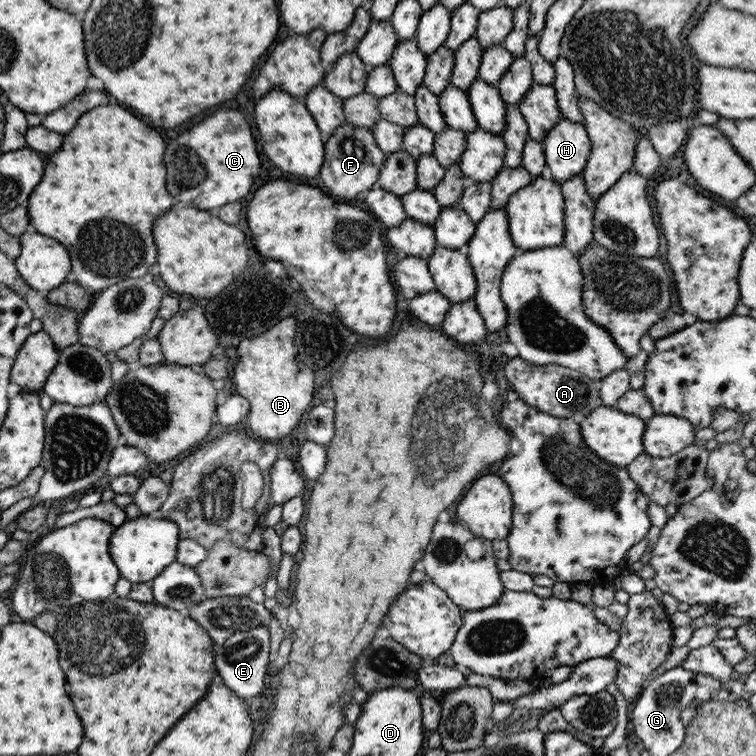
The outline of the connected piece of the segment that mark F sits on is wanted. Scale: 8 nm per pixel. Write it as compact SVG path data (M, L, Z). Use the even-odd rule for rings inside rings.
M345 122L324 143L324 160L318 172L319 184L323 184L323 188L327 188L334 198L349 201L357 194L374 188L385 156L375 145L369 130Z

